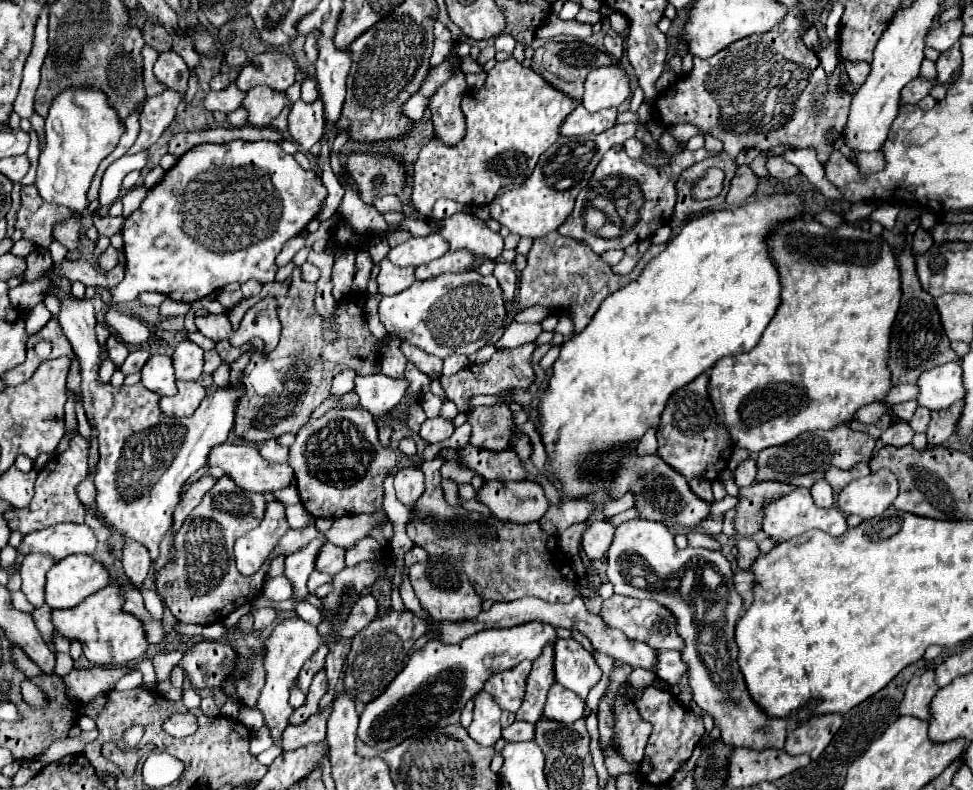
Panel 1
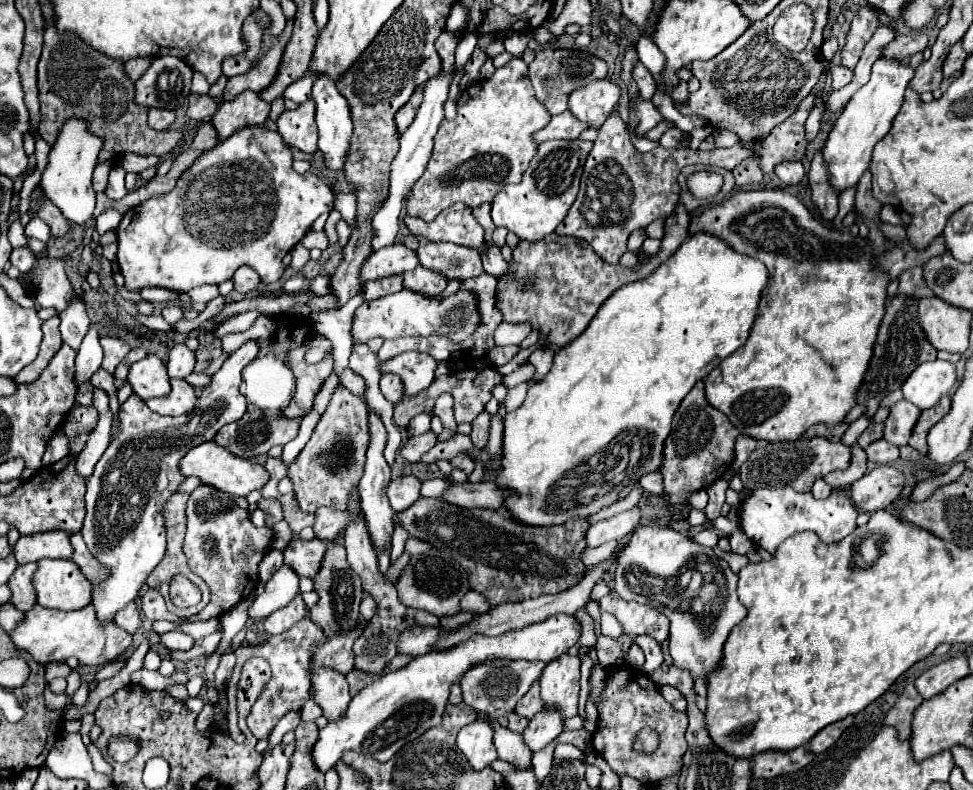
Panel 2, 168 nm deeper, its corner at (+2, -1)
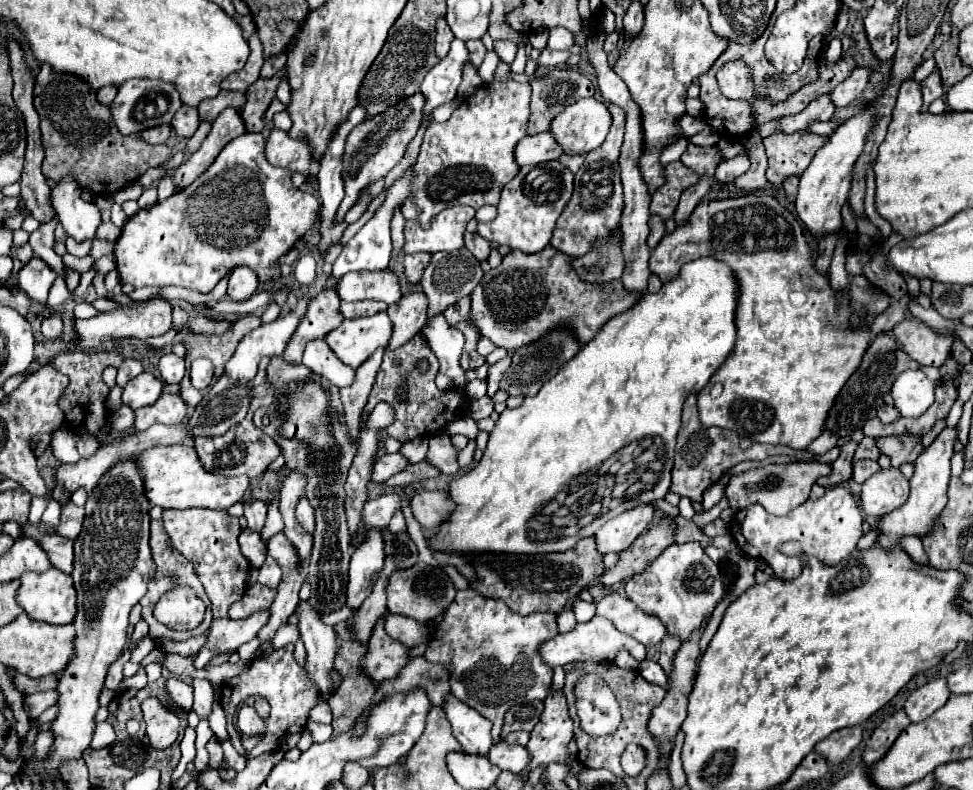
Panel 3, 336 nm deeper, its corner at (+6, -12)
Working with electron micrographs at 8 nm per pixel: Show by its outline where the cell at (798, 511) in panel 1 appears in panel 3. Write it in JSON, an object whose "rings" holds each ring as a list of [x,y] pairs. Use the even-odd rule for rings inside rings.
{"rings":[[[842,485],[826,489],[826,493],[820,499],[816,499],[816,501],[808,499],[806,503],[802,503],[802,507],[792,509],[784,517],[770,515],[770,513],[766,513],[766,509],[762,509],[762,505],[756,505],[756,503],[748,505],[738,515],[744,515],[744,519],[734,517],[734,521],[730,525],[730,531],[732,531],[738,547],[746,555],[766,561],[774,569],[774,573],[786,581],[790,581],[802,573],[802,559],[782,555],[778,551],[778,543],[796,541],[796,543],[800,543],[804,555],[818,557],[826,565],[836,565],[850,551],[854,551],[858,539],[864,535],[862,511],[860,511],[854,495],[850,493],[850,489],[842,487]]]}

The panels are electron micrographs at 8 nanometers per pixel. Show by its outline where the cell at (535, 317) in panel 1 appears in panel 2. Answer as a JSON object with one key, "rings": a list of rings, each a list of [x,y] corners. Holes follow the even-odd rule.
{"rings":[[[502,322],[494,332],[494,342],[496,346],[510,346],[510,344],[518,346],[530,334],[530,330],[532,328],[528,322],[520,322],[520,324]]]}

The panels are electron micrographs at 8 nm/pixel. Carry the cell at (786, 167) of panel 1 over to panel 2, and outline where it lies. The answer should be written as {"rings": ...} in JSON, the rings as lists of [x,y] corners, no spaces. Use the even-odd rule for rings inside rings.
{"rings":[[[780,162],[774,168],[774,174],[780,178],[782,184],[798,184],[802,182],[802,178],[806,176],[806,170],[802,166],[802,162]]]}

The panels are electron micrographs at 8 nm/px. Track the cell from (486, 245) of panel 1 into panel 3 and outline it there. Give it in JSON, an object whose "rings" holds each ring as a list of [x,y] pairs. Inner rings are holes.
{"rings":[[[458,205],[438,213],[428,229],[422,229],[418,221],[408,221],[406,225],[406,245],[404,253],[436,253],[436,251],[456,251],[464,245],[462,235],[466,231],[466,223],[474,217],[474,209]]]}

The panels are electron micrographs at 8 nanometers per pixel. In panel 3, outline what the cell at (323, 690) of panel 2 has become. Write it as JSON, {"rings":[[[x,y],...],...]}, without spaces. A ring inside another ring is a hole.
{"rings":[[[306,601],[298,603],[296,615],[298,615],[300,637],[302,637],[306,653],[308,653],[306,671],[310,675],[310,679],[322,691],[322,699],[328,699],[328,693],[332,687],[330,669],[334,667],[334,655],[338,649],[336,633],[330,625],[322,623],[320,615]]]}

